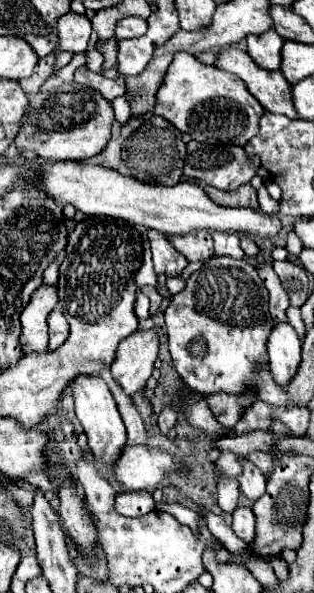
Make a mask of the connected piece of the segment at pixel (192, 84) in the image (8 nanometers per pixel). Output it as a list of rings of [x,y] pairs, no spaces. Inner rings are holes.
[[[186,51],[174,55],[174,61],[156,91],[154,103],[154,115],[164,117],[194,141],[208,145],[246,145],[258,133],[262,113],[262,105],[248,93],[238,77],[232,77],[214,65],[204,65]]]

